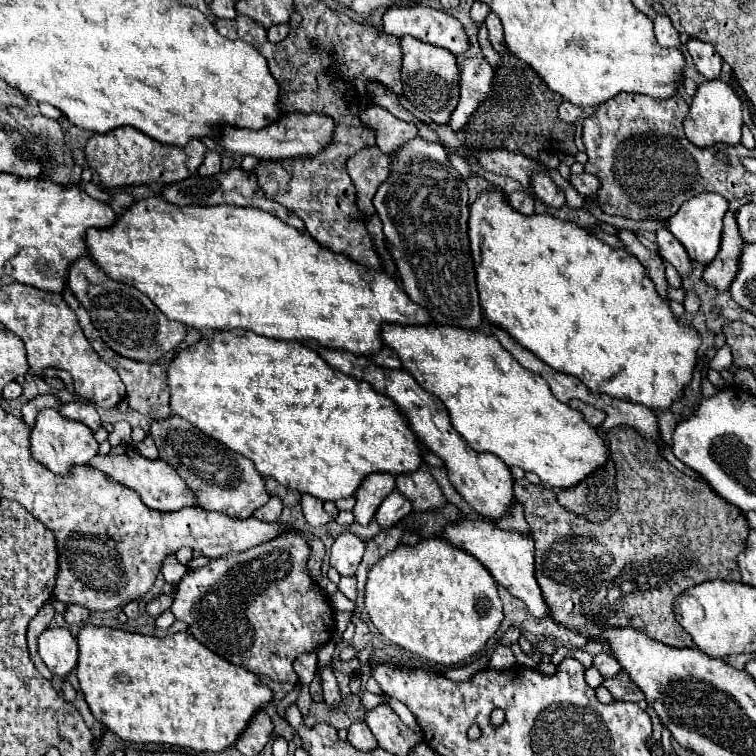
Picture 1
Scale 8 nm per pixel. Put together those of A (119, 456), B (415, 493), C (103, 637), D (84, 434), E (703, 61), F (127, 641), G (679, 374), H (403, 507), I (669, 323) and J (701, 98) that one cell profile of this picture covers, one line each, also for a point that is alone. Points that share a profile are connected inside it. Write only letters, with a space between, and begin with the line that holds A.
A
B
C F
D
E
G I
H
J

